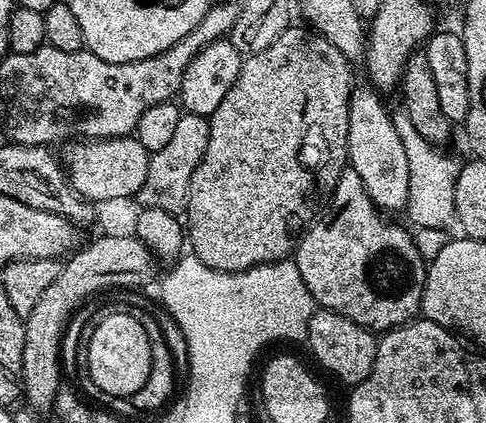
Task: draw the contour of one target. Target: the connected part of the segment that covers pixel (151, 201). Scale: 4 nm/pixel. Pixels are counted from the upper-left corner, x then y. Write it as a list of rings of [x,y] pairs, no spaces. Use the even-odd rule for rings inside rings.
[[[187,112],[181,113],[178,129],[166,148],[151,151],[146,168],[146,184],[136,193],[135,201],[141,207],[162,208],[162,212],[180,216],[188,209],[188,189],[194,176],[194,168],[202,160],[206,152],[206,144],[210,140],[208,118]]]

